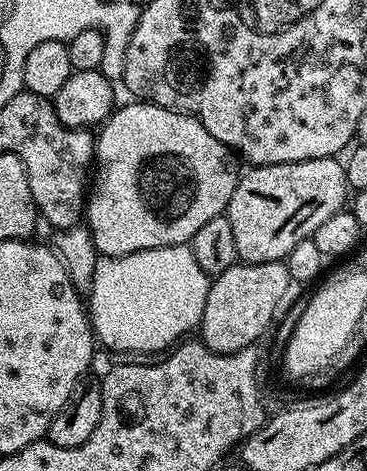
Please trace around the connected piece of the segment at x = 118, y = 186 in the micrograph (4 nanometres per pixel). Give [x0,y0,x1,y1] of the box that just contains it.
[85,103,241,257]

